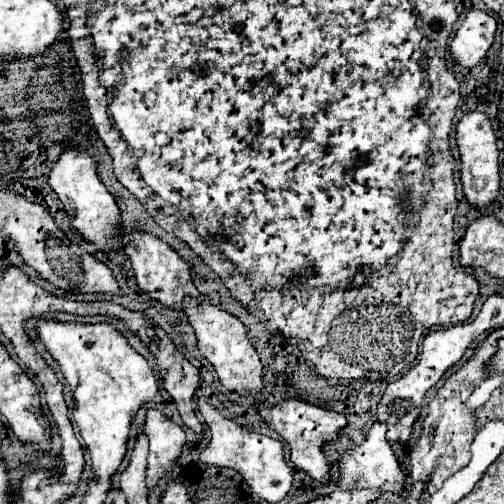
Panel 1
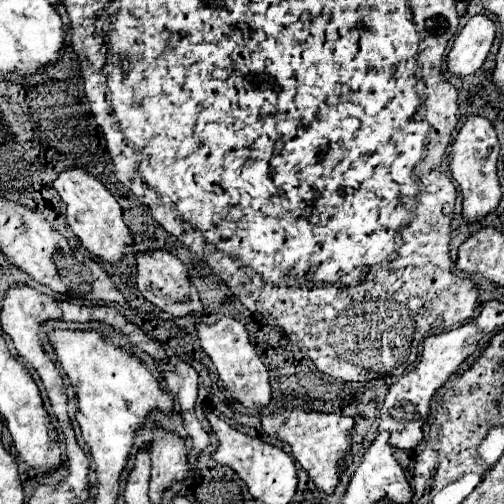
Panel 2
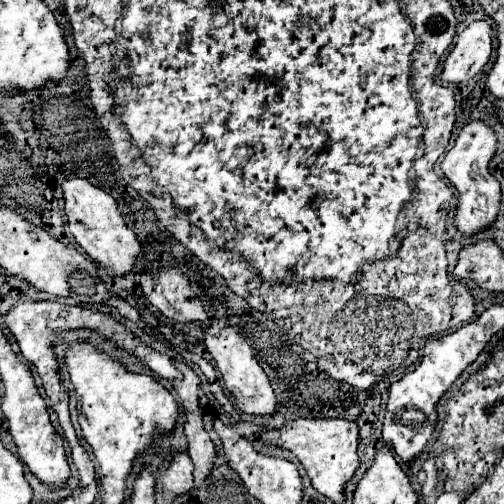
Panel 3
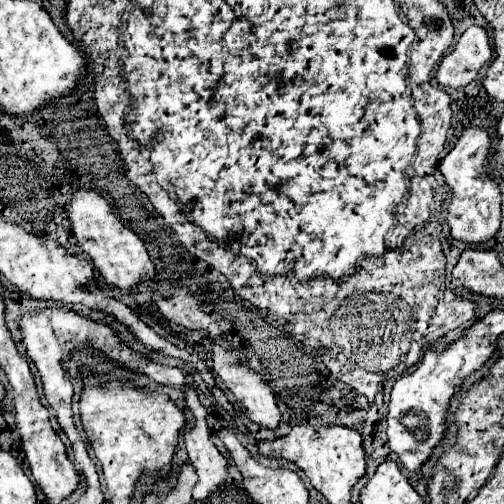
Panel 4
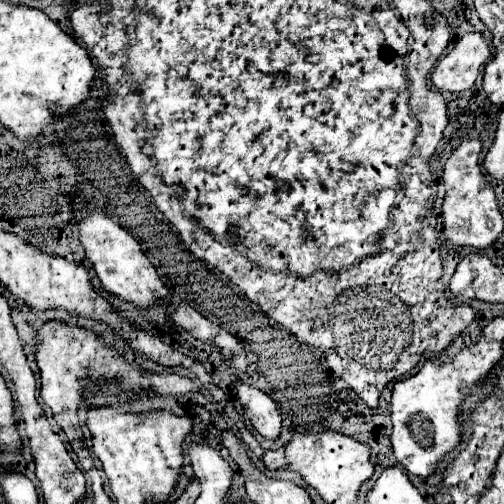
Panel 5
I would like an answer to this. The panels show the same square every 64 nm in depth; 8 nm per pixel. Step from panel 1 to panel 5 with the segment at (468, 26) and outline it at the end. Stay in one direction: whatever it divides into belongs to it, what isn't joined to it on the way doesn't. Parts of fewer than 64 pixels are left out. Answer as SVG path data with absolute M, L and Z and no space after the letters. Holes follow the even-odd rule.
M468 32L458 40L456 48L448 56L442 56L442 60L438 62L438 66L432 72L432 84L438 90L448 90L448 92L468 90L474 86L482 64L486 64L488 60L490 60L490 48L488 48L484 34L482 32Z

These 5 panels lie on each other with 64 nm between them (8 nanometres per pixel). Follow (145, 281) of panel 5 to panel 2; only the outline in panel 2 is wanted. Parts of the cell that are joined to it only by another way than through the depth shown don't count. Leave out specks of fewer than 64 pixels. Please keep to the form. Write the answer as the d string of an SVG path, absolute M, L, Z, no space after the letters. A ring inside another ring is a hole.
M68 166L64 168L58 178L52 182L58 190L60 198L66 204L66 220L74 234L80 238L82 246L90 250L94 256L100 256L108 262L116 262L124 256L126 246L132 244L130 230L122 222L122 208L116 198L106 190L106 186L96 180L86 166Z

